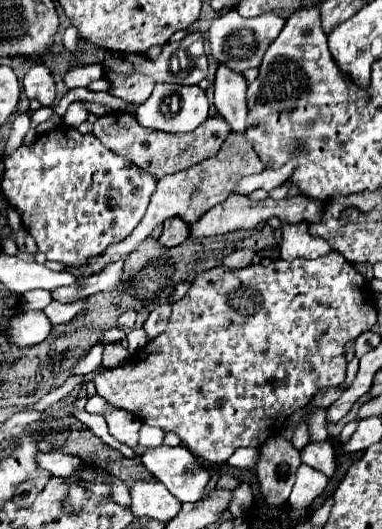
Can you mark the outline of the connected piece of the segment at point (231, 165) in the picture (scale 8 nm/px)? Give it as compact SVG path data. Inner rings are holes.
M230 134L226 138L226 142L220 146L218 154L202 160L200 164L196 166L190 166L182 172L176 172L172 176L164 176L162 180L158 180L158 186L156 186L156 192L152 194L152 200L150 200L150 206L142 218L142 222L134 228L134 234L130 234L130 238L114 244L114 246L108 246L110 250L106 250L106 254L102 258L96 258L94 262L90 262L88 266L84 268L66 268L68 272L72 272L74 276L90 276L90 274L96 274L100 272L106 264L118 260L120 256L128 256L130 252L134 252L134 248L158 226L162 224L166 218L172 218L172 216L180 216L184 222L188 224L194 224L198 218L202 218L202 214L206 214L212 206L216 204L222 204L230 194L234 194L234 186L246 178L246 176L252 176L252 174L258 174L264 170L264 164L260 162L260 158L256 156L256 152L250 148L250 144L246 142L246 138L242 134Z

